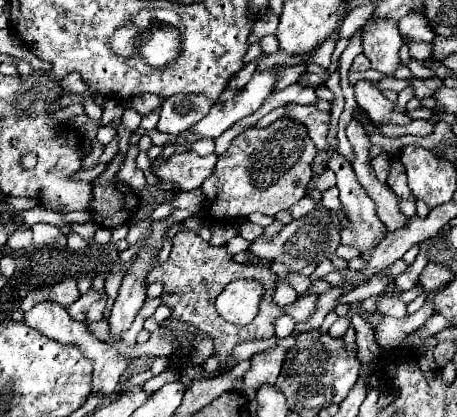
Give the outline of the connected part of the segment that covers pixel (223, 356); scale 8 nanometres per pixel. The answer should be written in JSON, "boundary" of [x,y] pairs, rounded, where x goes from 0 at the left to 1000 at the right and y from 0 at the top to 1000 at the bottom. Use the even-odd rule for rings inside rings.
{"boundary":[[[387,556],[379,566],[379,600],[374,600],[370,619],[348,643],[330,647],[330,657],[322,662],[322,681],[335,681],[344,671],[357,681],[352,724],[374,739],[374,767],[409,772],[409,777],[431,787],[427,801],[400,796],[400,791],[374,791],[383,801],[379,844],[370,854],[374,887],[400,887],[405,873],[418,863],[422,844],[431,839],[431,830],[449,811],[466,815],[470,854],[479,859],[479,882],[501,887],[505,882],[501,859],[505,859],[505,844],[519,825],[532,825],[545,815],[575,815],[575,811],[597,806],[602,801],[597,772],[615,753],[635,755],[650,775],[674,765],[689,748],[698,710],[696,705],[674,707],[670,722],[652,722],[652,731],[632,731],[619,743],[606,729],[597,729],[597,700],[606,686],[602,686],[602,657],[589,643],[519,633],[519,628],[510,628],[510,614],[497,604],[492,590],[466,590],[462,580],[449,580],[427,556]],[[519,667],[558,667],[580,691],[580,705],[575,705],[575,719],[567,734],[567,753],[545,782],[510,782],[510,777],[492,772],[488,763],[479,763],[479,753],[470,748],[470,715],[501,676],[510,676]]]}

